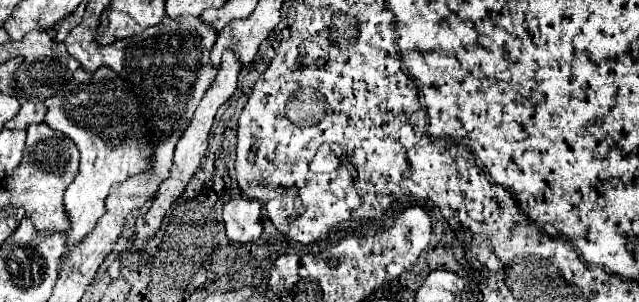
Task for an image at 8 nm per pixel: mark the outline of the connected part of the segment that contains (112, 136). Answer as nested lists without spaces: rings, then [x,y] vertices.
[[[101,66],[95,72],[77,68],[71,84],[63,92],[47,98],[45,106],[47,126],[67,134],[81,154],[79,174],[65,190],[65,208],[71,220],[71,228],[67,230],[69,248],[71,244],[79,244],[79,238],[95,228],[97,220],[103,216],[109,190],[127,180],[127,176],[147,168],[147,160],[151,160],[151,144],[147,144],[147,124],[137,94],[119,74],[111,72],[109,66]]]

